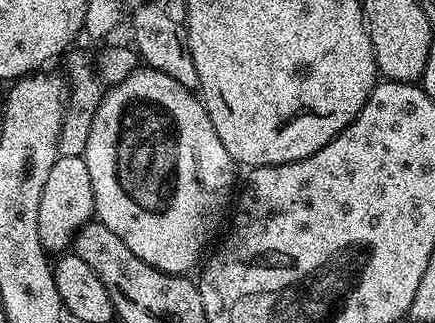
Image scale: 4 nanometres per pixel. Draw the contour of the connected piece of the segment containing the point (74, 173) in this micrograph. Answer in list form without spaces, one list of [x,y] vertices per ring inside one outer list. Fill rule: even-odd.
[[[58,154],[55,165],[51,165],[51,173],[47,173],[43,197],[39,197],[39,237],[46,252],[64,252],[77,236],[77,231],[94,218],[94,205],[91,173],[87,173],[85,158],[80,155]]]

